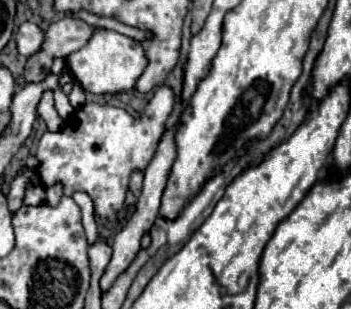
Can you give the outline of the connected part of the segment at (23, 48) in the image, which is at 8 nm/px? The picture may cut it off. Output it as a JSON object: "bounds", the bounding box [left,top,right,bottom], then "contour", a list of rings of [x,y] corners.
{"bounds":[16,22,44,56],"contour":[[[34,22],[20,24],[16,42],[18,42],[18,52],[22,56],[32,56],[34,52],[38,52],[42,46],[42,40],[44,40],[44,32],[40,26],[36,26]]]}

